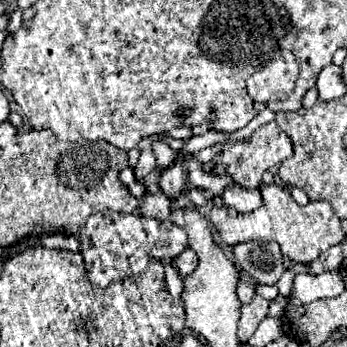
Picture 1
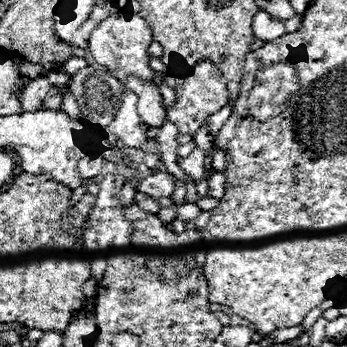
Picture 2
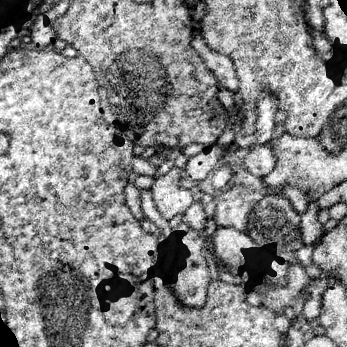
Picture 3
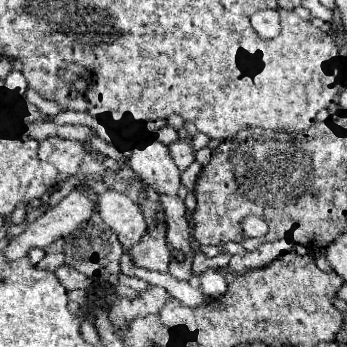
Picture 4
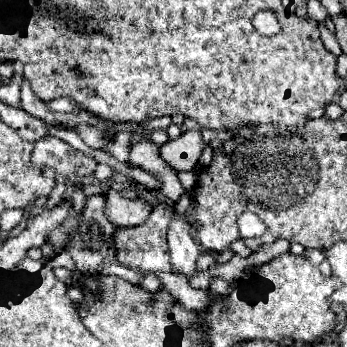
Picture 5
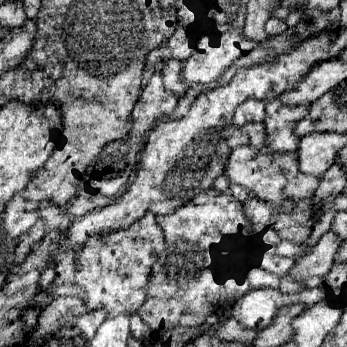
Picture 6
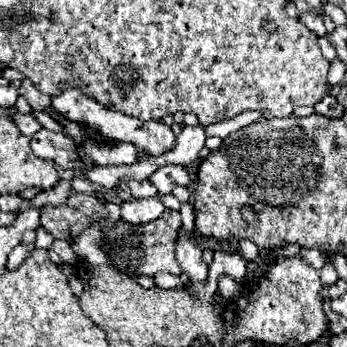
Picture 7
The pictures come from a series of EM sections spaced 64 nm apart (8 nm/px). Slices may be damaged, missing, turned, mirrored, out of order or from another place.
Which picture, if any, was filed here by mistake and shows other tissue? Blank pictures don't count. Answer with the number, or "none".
6

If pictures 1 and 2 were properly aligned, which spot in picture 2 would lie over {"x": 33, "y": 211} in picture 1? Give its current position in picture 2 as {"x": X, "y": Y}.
{"x": 127, "y": 295}

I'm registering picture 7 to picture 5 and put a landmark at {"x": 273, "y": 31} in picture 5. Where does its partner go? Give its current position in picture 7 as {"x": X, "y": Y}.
{"x": 274, "y": 33}

